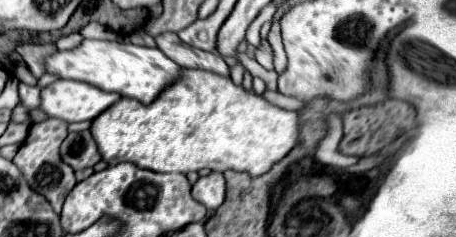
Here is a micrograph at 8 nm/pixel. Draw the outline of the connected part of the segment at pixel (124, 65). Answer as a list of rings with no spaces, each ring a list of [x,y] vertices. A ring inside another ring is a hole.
[[[83,39],[83,43],[69,51],[55,51],[45,57],[45,71],[59,79],[75,79],[95,85],[105,91],[117,91],[123,97],[133,97],[141,103],[151,103],[173,79],[179,77],[179,65],[169,61],[159,49],[139,47],[133,43],[117,41],[93,41]]]

